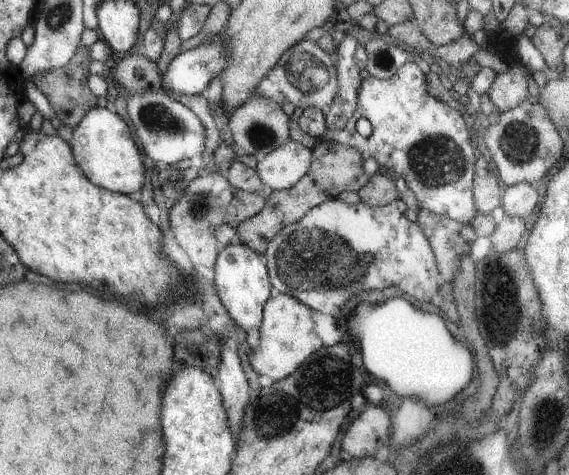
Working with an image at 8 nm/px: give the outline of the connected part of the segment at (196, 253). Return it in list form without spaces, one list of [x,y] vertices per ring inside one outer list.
[[[220,172],[201,173],[187,183],[185,193],[174,202],[166,217],[175,242],[187,254],[192,266],[211,268],[219,251],[213,228],[221,223],[228,223],[234,228],[239,226],[266,205],[265,197],[266,192],[255,194],[236,189]]]

